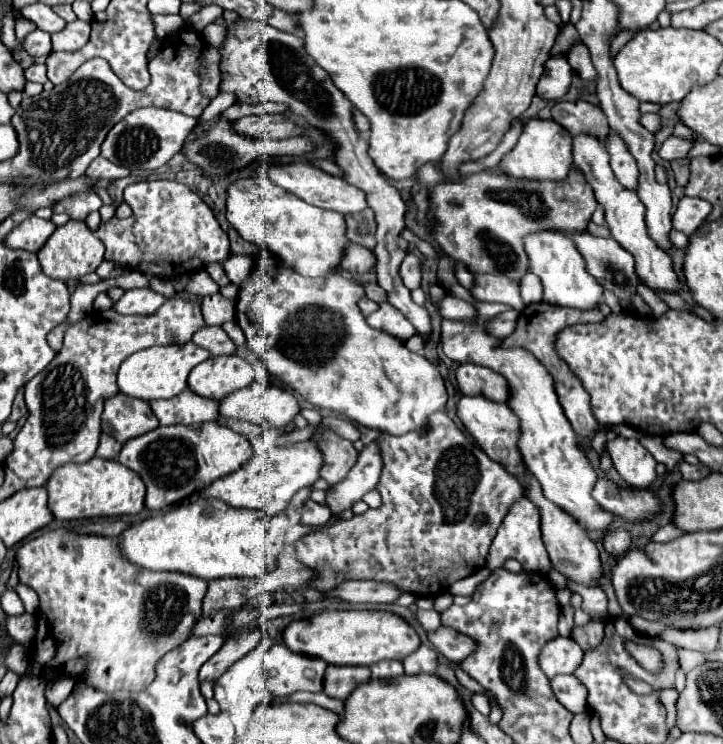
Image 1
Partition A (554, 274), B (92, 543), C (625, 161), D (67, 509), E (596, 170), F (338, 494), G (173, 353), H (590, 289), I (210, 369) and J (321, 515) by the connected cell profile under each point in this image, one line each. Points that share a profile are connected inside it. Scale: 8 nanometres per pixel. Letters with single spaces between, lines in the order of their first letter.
A H
B
C
D
E
F
G
I
J

